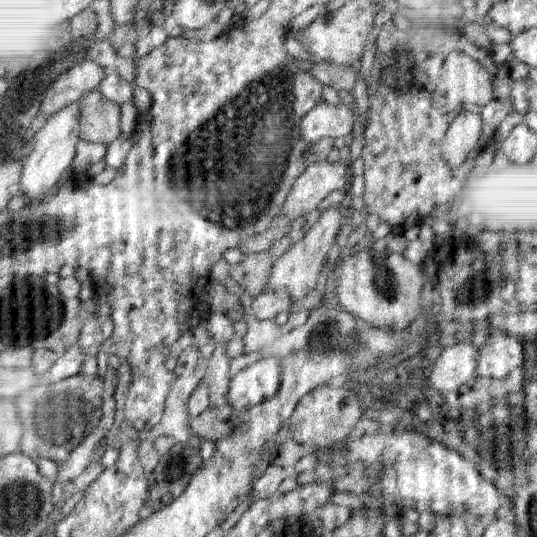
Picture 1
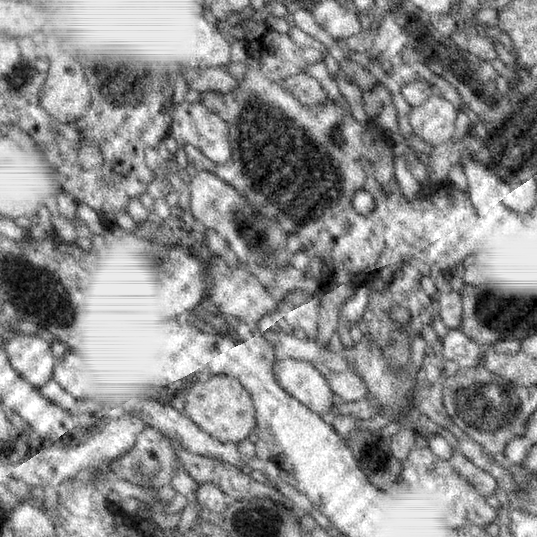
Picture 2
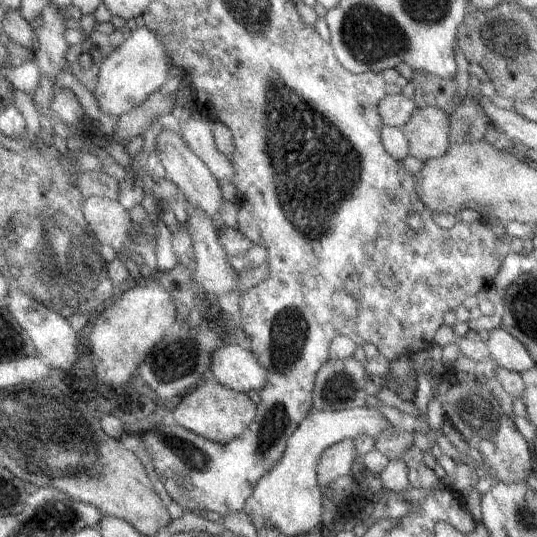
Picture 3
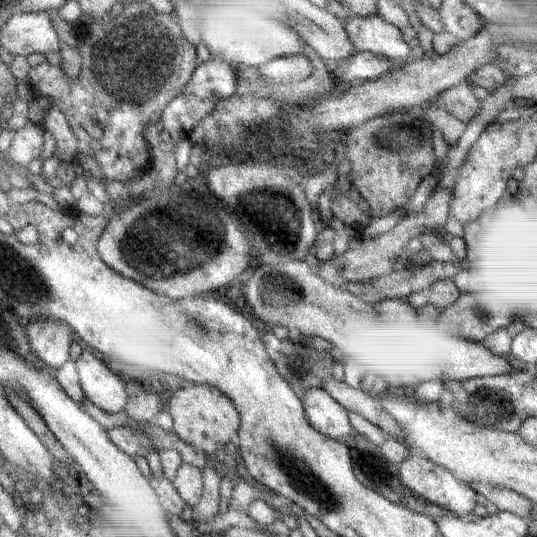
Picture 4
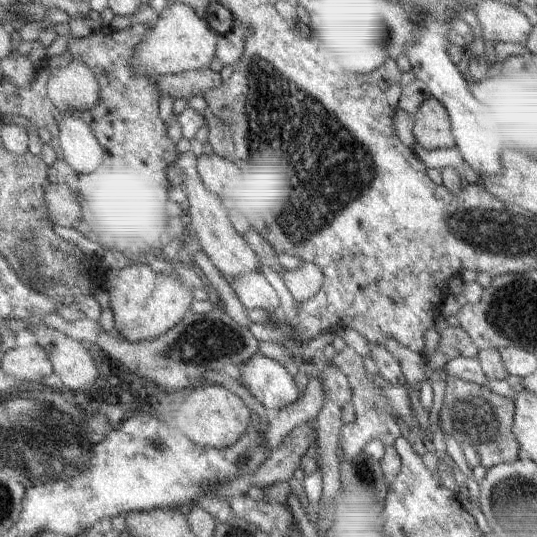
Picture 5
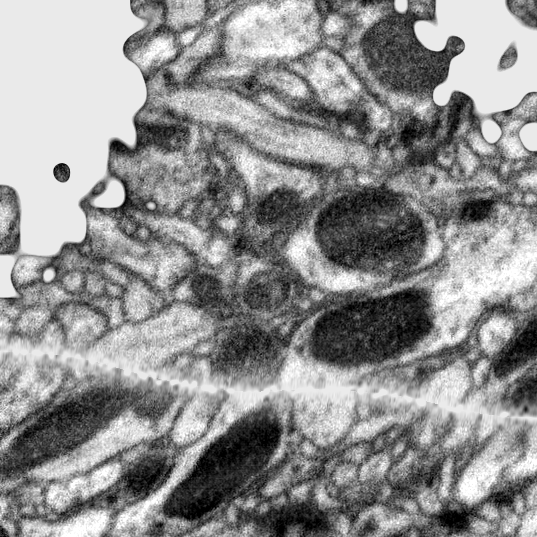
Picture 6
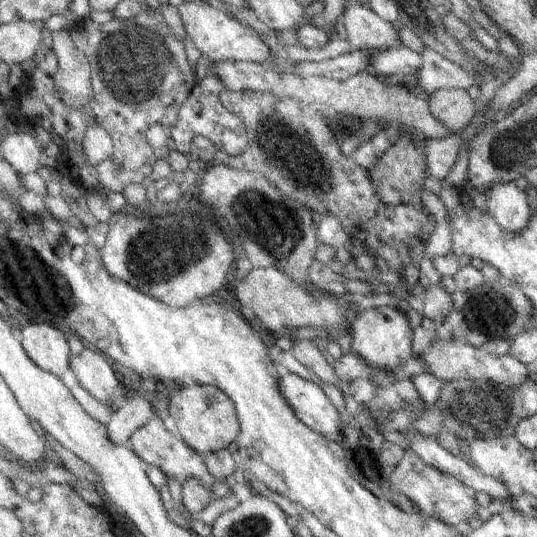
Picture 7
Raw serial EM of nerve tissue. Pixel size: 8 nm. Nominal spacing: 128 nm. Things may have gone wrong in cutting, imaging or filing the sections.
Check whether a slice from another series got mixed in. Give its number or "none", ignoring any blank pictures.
none

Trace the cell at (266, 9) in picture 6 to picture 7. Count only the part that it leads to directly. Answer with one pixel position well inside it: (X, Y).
(219, 37)

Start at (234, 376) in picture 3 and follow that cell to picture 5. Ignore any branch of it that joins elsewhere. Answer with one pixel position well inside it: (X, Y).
(274, 385)

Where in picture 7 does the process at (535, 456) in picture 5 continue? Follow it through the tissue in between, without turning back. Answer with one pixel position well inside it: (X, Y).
(530, 432)

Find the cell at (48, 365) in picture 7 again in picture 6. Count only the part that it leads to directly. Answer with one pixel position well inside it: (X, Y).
(497, 330)

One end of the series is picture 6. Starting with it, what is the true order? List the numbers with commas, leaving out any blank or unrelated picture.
6, 4, 7, 2, 1, 5, 3

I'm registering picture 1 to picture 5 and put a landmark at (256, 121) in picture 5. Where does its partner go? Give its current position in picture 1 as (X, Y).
(280, 121)

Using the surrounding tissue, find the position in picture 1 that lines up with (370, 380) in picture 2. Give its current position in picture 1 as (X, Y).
(178, 387)

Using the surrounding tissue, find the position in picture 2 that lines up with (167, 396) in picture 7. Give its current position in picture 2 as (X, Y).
(179, 389)

